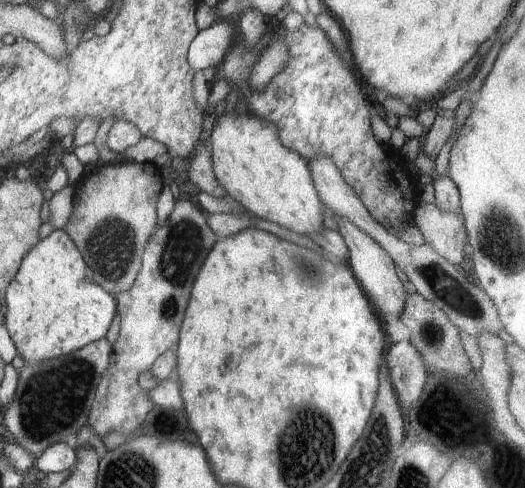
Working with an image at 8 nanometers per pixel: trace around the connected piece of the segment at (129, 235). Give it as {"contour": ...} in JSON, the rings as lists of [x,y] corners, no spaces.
{"contour":[[[130,160],[94,164],[75,184],[73,211],[64,230],[83,254],[95,281],[113,297],[127,291],[140,272],[143,250],[158,226],[157,202],[164,185],[154,162]]]}

